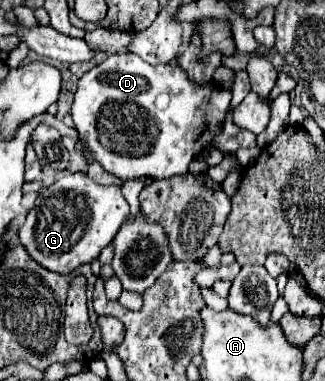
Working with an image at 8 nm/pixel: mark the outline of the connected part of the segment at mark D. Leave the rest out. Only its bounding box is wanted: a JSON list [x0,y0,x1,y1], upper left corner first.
[71,54,231,180]

